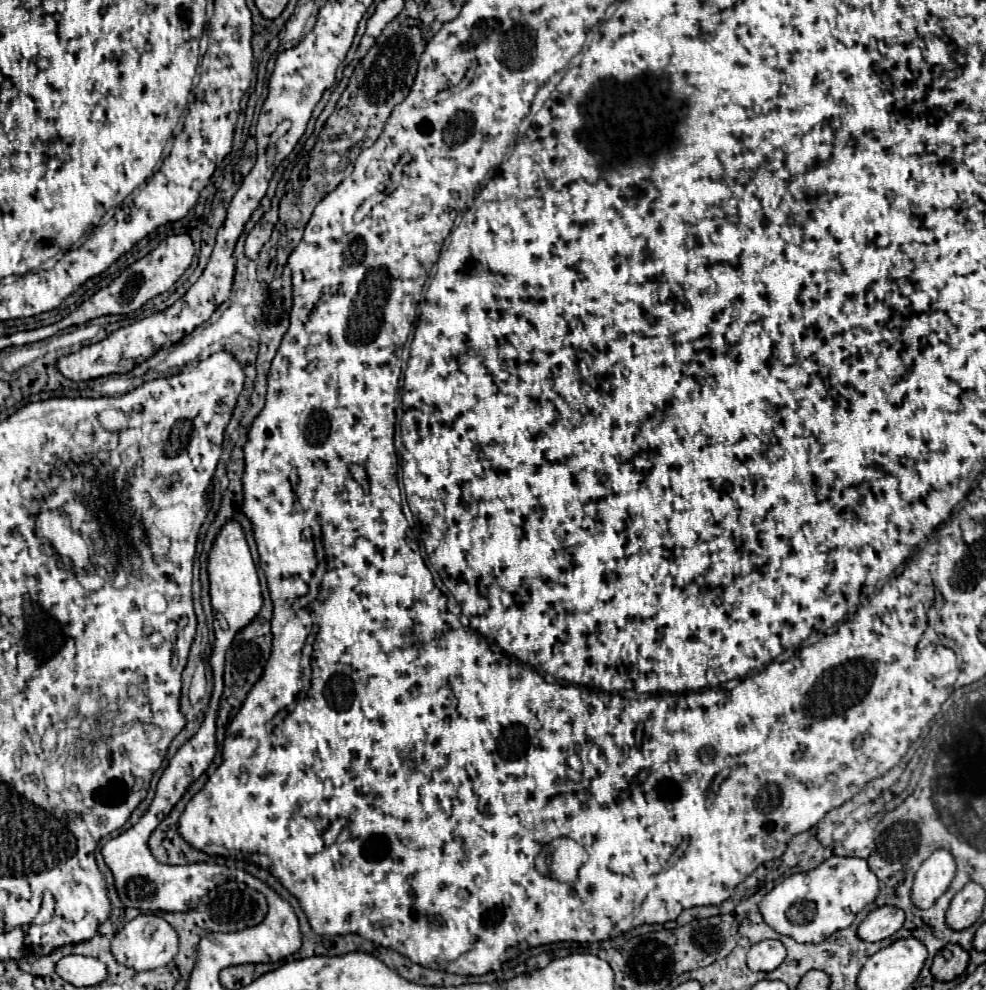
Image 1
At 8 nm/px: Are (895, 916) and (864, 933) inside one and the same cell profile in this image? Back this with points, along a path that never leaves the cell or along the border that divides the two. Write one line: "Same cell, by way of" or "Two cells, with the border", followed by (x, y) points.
Same cell, by way of (879, 922)

